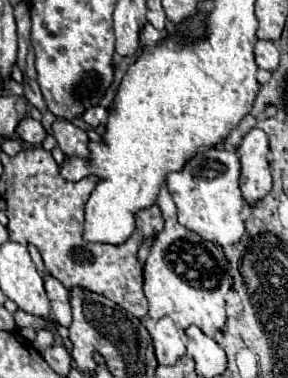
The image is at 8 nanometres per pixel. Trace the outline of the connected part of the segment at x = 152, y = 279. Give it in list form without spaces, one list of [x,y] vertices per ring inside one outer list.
[[[163,185],[157,197],[157,205],[163,211],[165,227],[155,237],[151,253],[145,261],[145,283],[143,291],[149,301],[149,317],[159,321],[161,317],[171,317],[181,329],[197,325],[205,335],[213,337],[225,327],[225,293],[233,285],[233,275],[229,271],[229,261],[225,259],[219,245],[203,241],[197,233],[185,229],[177,221],[175,203]]]

